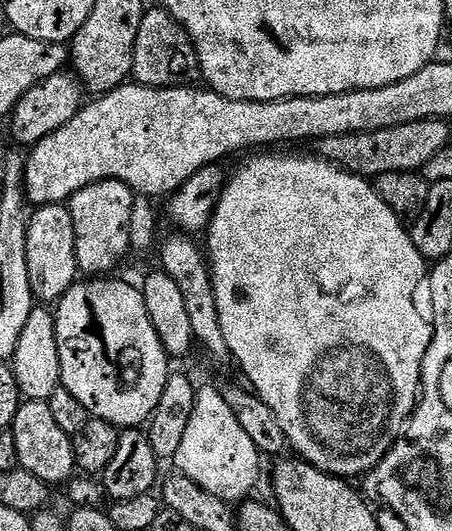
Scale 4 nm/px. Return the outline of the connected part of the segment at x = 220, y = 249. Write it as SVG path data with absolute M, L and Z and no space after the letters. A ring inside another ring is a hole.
M258 153L255 159L250 159L234 176L232 174L225 180L225 187L222 190L222 196L219 198L218 206L209 223L208 235L210 235L210 251L208 247L208 262L210 265L210 276L214 279L214 292L216 293L216 313L220 313L220 330L224 333L224 341L228 341L228 349L232 356L233 362L242 366L242 371L246 374L245 382L252 388L253 394L264 401L264 405L268 405L268 409L272 409L272 413L276 413L276 421L280 421L280 429L284 429L284 437L287 444L292 448L293 454L297 458L310 463L316 469L320 469L329 475L336 475L339 479L347 481L353 480L353 475L362 477L367 472L373 470L375 466L381 462L382 458L394 448L400 436L403 434L404 428L409 424L410 416L413 415L415 407L420 402L420 392L422 390L422 366L424 365L424 357L428 353L428 345L434 336L431 324L424 316L418 312L418 303L414 298L418 295L418 286L423 286L424 280L428 275L427 260L422 258L420 252L416 249L416 245L412 241L407 224L398 218L396 213L392 213L392 209L388 209L388 205L384 205L384 201L380 197L380 193L374 187L373 182L369 179L362 178L361 175L353 175L347 171L329 163L321 157L313 157L314 159L297 159L294 155L274 155L278 153Z

